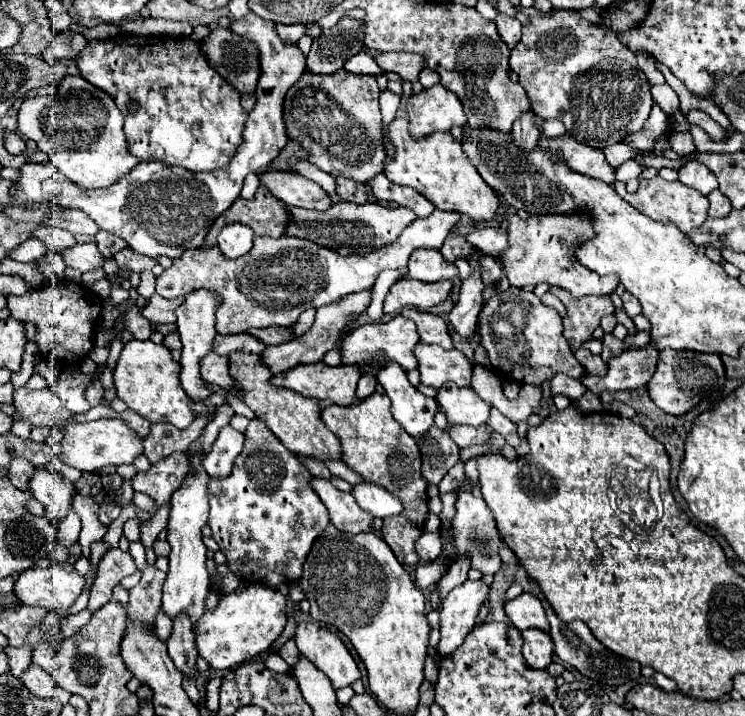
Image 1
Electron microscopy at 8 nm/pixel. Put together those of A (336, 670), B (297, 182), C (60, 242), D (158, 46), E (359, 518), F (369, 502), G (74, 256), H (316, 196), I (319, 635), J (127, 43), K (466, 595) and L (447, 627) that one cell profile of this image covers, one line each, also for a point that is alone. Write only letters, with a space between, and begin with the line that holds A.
A I
B H
C
D J
E
F
G
K L

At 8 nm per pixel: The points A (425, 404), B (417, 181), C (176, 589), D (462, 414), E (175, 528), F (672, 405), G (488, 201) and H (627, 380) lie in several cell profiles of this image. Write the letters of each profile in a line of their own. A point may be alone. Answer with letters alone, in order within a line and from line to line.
A
B G
C E
D
F
H

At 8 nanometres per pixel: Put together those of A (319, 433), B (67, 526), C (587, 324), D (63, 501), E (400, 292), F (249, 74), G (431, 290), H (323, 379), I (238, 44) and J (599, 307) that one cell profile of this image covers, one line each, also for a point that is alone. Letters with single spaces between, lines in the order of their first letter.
A
B
C J
D
E G
F I
H

